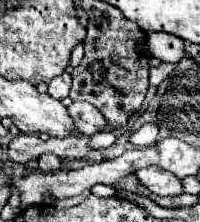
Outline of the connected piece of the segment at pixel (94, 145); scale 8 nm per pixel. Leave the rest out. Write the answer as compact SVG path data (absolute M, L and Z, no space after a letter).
M98 132L91 136L90 147L93 150L108 148L115 143L115 135L112 132Z

